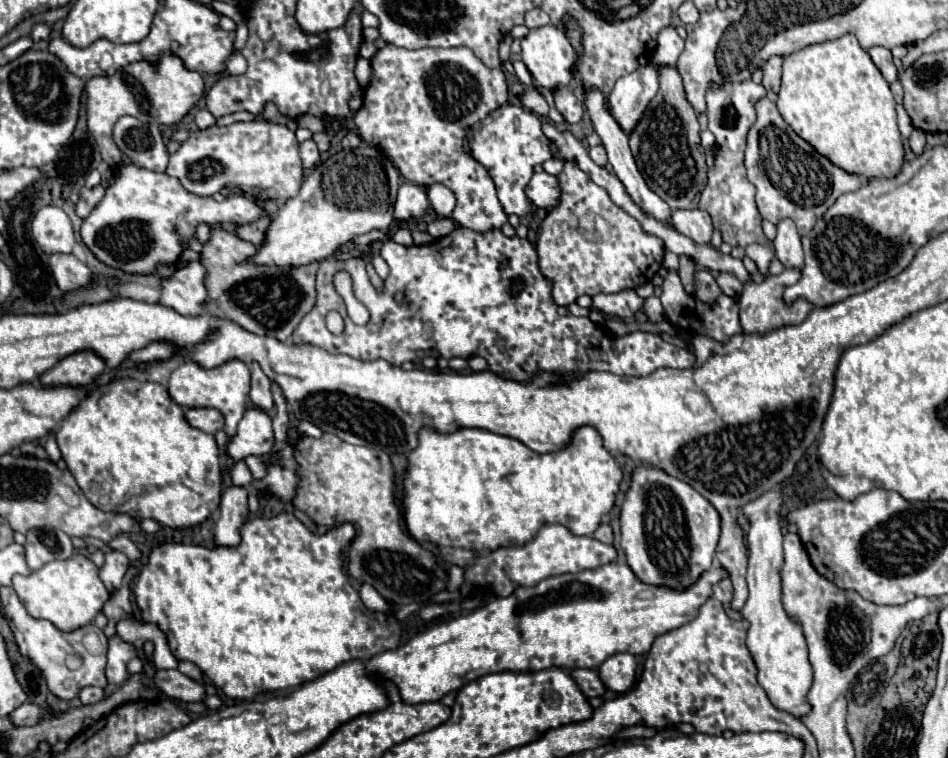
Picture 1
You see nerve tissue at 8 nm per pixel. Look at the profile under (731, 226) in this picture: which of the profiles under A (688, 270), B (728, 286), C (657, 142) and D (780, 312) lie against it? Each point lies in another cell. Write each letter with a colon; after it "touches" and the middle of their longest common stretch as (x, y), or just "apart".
A: apart
B: apart
C: touches (703, 188)
D: apart

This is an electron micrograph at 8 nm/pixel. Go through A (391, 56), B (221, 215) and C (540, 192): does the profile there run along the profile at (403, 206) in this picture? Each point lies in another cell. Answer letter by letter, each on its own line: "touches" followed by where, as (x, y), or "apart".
A: touches (413, 182)
B: apart
C: apart

